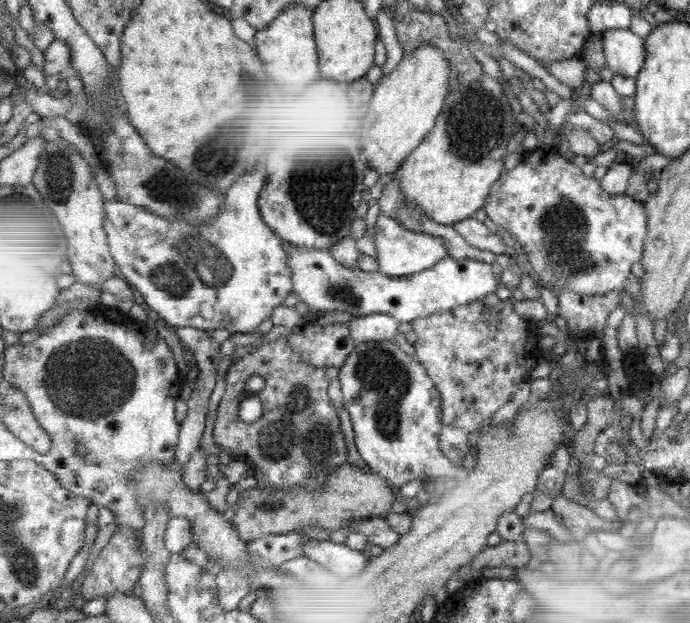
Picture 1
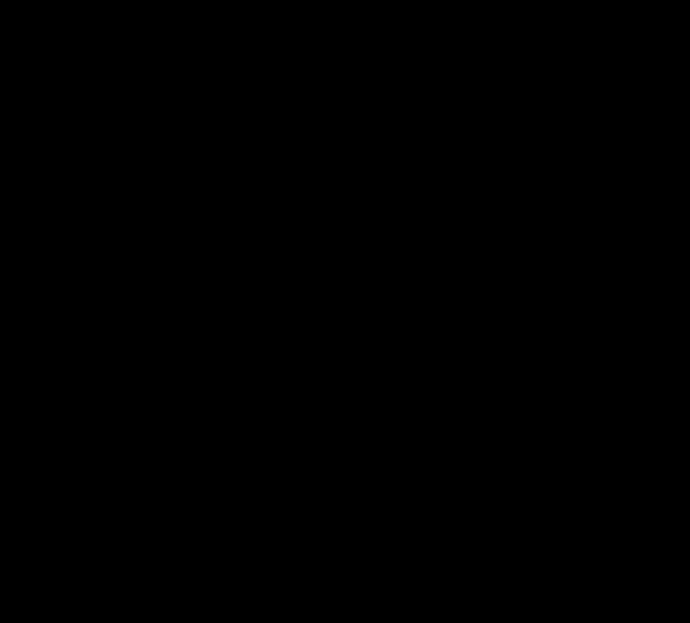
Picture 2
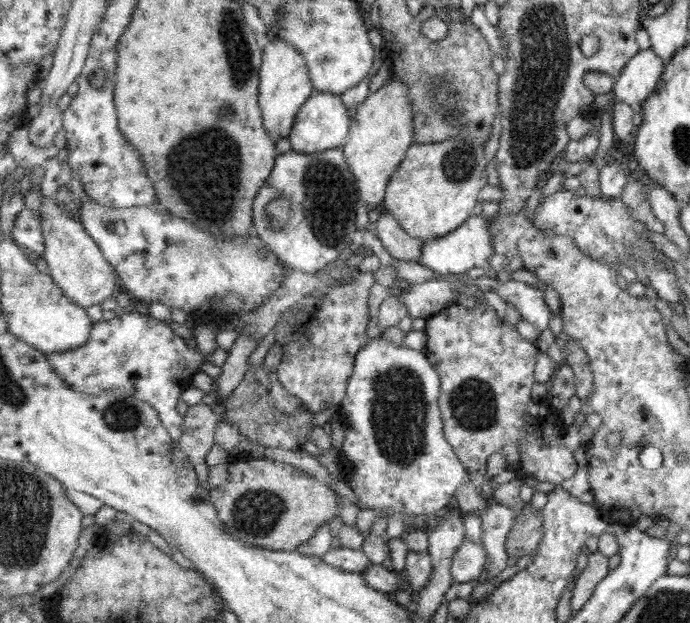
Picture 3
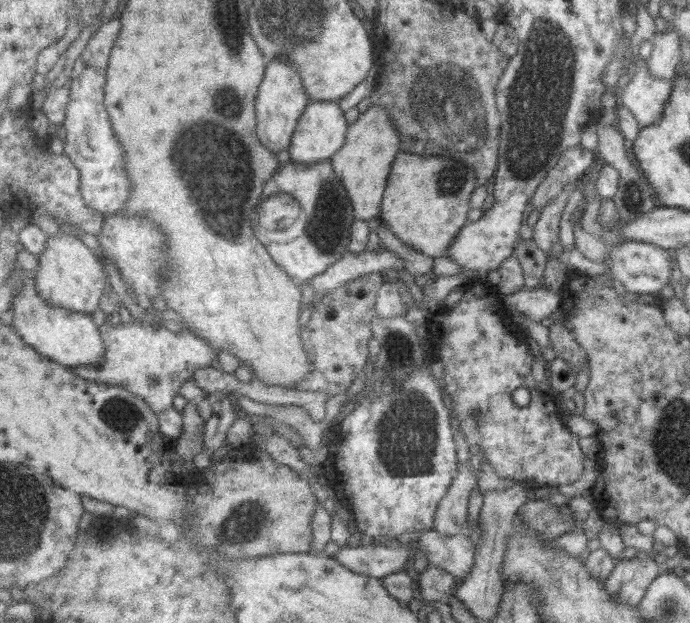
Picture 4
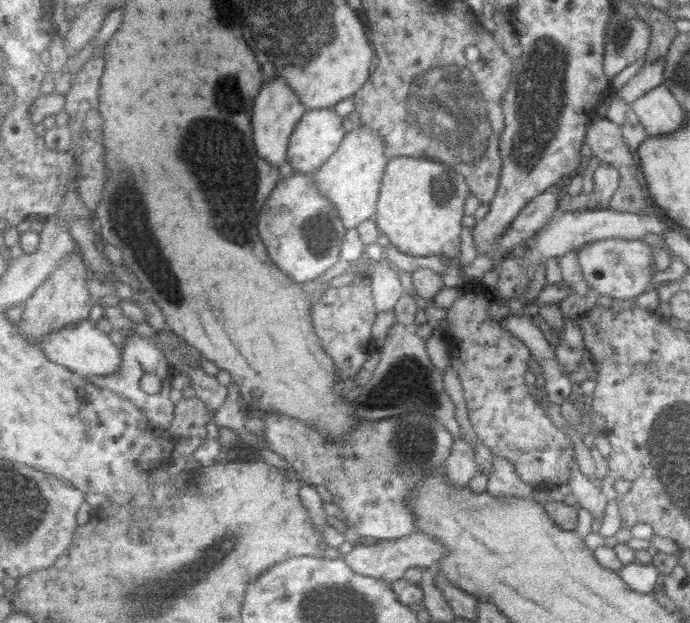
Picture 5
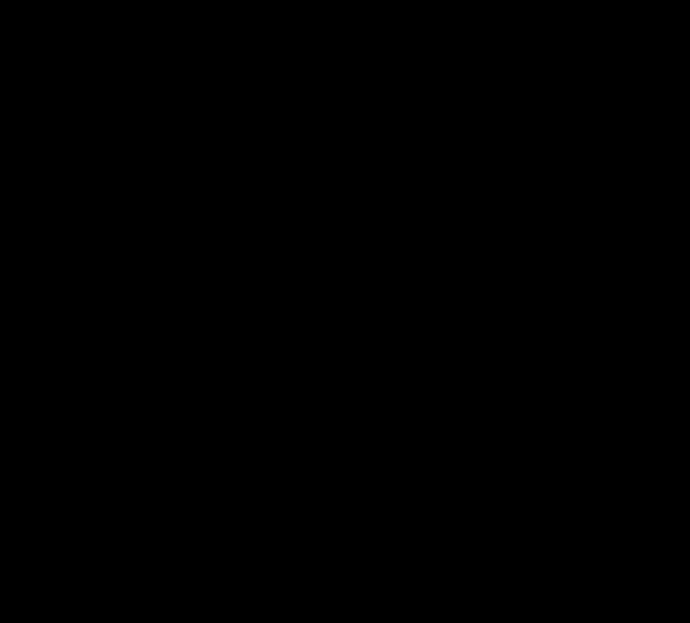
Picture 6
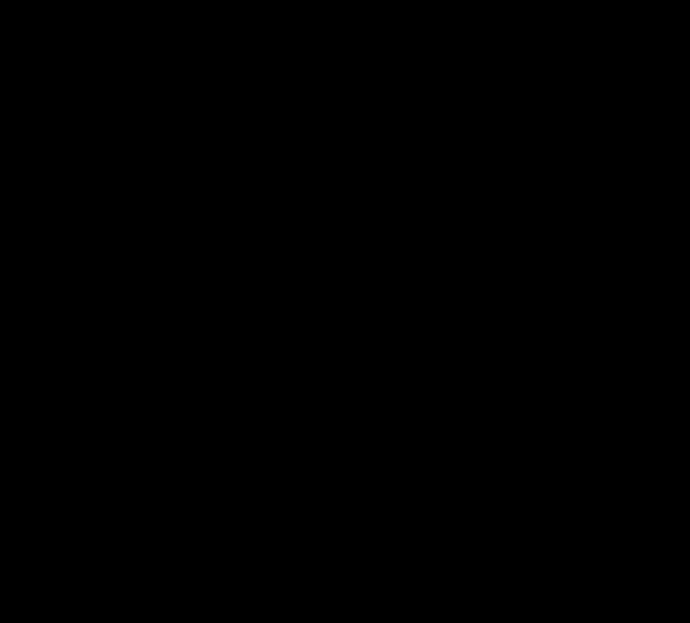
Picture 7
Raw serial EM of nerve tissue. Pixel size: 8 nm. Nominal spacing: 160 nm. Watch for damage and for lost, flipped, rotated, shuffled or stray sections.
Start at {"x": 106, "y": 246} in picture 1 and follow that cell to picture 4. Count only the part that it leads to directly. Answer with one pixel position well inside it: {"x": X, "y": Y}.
{"x": 69, "y": 275}

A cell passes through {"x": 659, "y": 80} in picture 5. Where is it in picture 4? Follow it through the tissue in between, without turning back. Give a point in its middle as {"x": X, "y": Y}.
{"x": 665, "y": 59}

